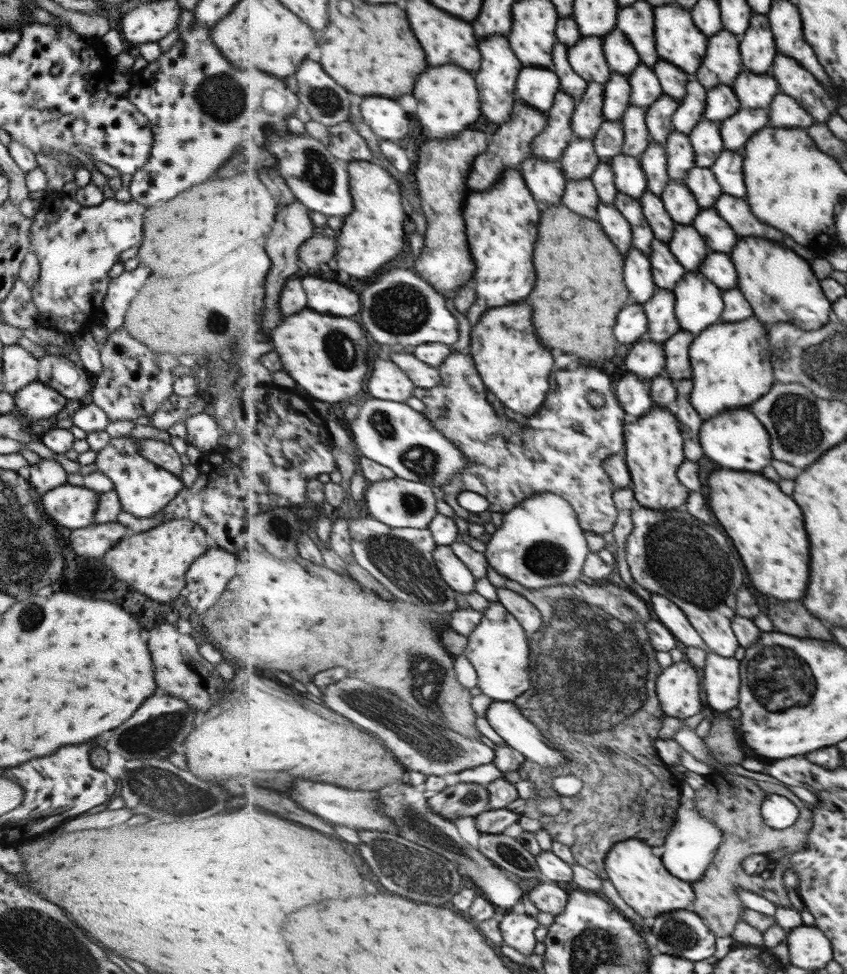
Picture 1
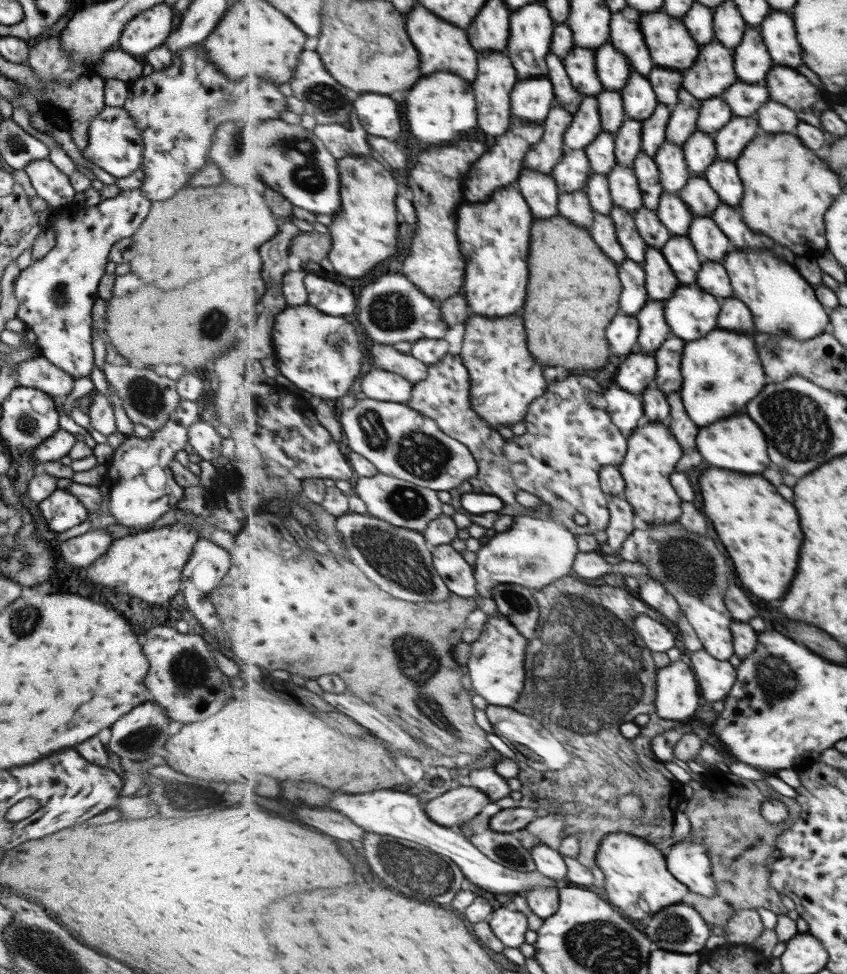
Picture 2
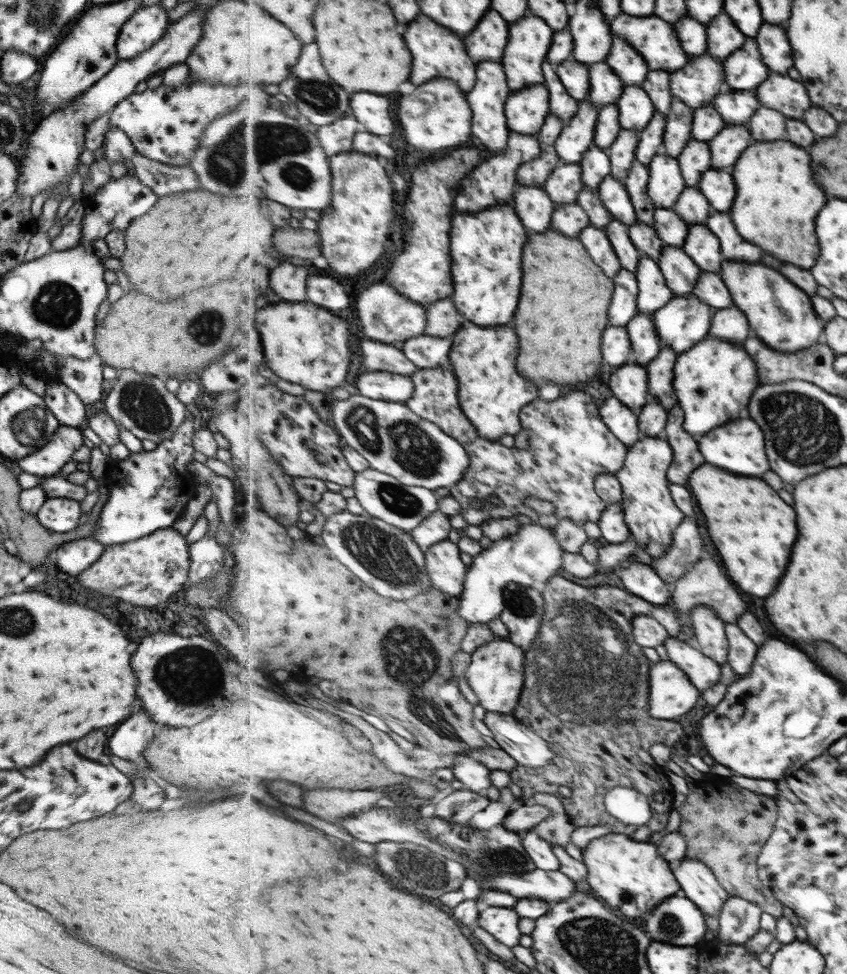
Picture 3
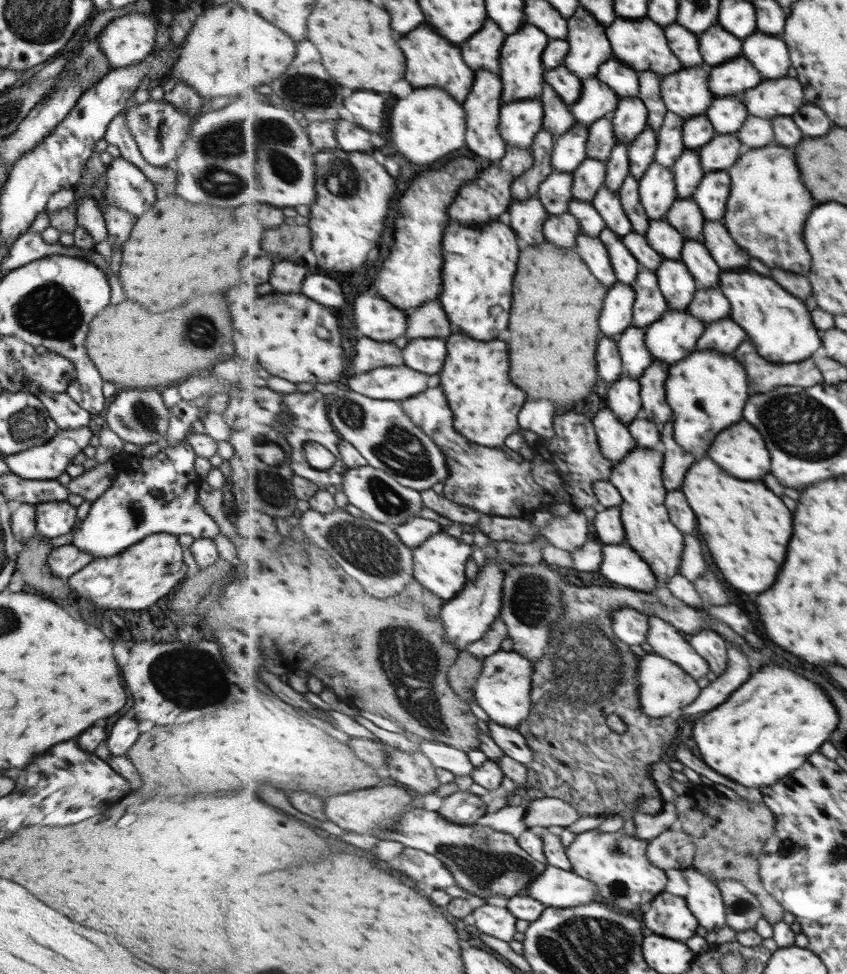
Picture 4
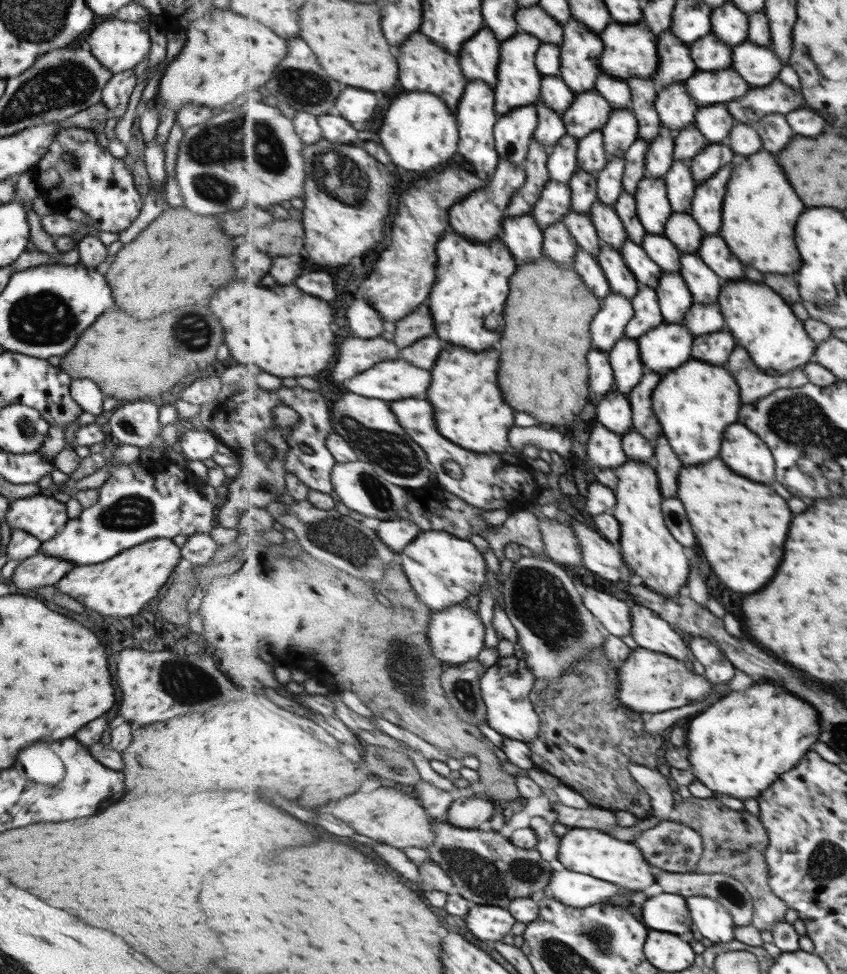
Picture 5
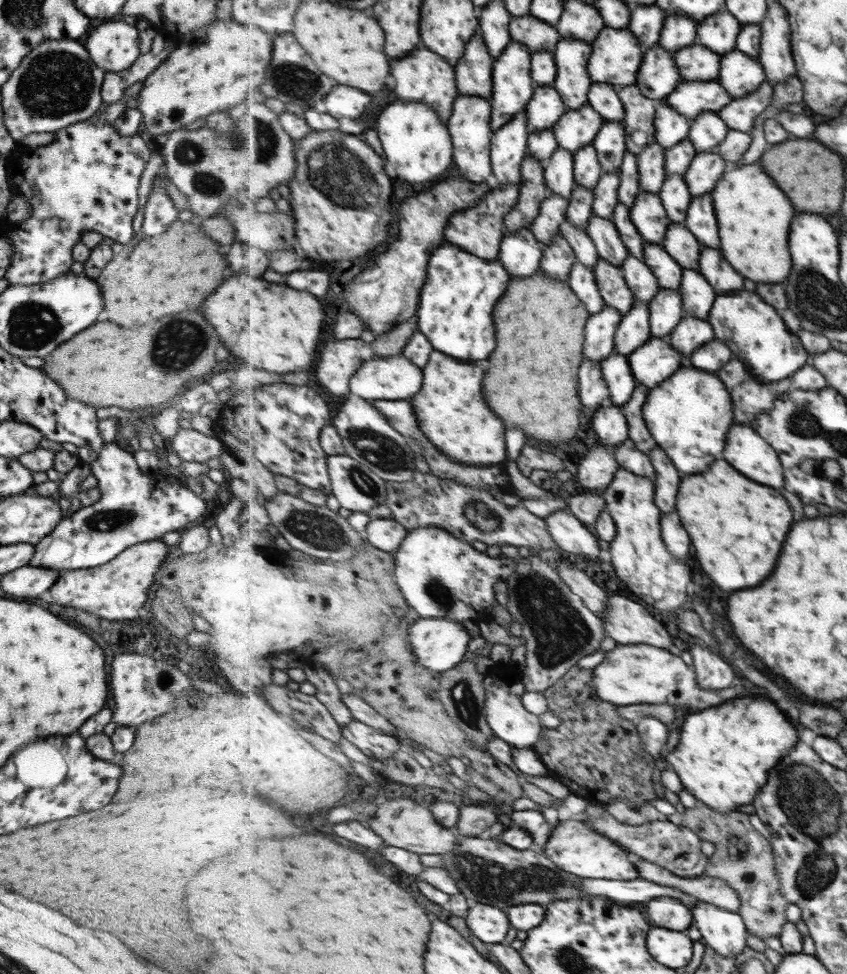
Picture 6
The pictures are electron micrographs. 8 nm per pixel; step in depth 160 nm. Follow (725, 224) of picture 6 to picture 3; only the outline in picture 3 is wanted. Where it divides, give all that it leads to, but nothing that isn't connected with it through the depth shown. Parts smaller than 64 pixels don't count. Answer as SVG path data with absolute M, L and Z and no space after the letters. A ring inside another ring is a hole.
M786 139L776 141L752 142L747 151L731 168L737 185L736 203L731 212L737 224L737 230L745 240L765 248L783 264L791 263L811 270L821 257L821 246L818 232L815 230L817 214L827 202L825 190L817 184L811 166L811 154L799 148L793 141Z

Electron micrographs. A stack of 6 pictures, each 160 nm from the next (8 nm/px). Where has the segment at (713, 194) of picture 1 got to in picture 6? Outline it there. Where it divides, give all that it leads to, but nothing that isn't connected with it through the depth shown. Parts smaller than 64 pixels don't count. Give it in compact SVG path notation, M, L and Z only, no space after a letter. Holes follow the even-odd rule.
M670 224L663 246L684 269L700 270L704 248L700 240L684 224Z

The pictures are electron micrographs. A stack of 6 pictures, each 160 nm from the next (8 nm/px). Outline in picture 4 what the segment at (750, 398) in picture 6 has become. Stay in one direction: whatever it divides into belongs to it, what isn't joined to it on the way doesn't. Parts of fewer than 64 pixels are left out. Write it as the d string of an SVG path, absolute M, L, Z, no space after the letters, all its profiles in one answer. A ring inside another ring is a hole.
M751 340L745 341L733 354L737 360L741 361L741 364L745 365L749 375L749 384L753 384L755 392L769 392L773 388L788 386L809 388L824 382L823 373L816 363L817 356L800 363L777 364L761 356Z

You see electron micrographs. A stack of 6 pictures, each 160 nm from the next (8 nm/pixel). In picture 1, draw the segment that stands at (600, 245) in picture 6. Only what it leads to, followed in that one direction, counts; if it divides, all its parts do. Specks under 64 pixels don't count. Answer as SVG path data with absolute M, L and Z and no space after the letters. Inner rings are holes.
M621 152L614 156L610 165L615 173L617 190L635 198L635 200L641 200L648 190L648 182L647 173L643 168L640 157Z

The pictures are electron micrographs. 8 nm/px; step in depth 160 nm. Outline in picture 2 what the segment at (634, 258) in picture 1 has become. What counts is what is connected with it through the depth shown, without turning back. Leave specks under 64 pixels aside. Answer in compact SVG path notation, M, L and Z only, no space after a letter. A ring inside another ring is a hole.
M625 260L620 267L620 279L624 290L620 296L620 312L626 315L637 315L650 300L646 287L647 273L644 264Z

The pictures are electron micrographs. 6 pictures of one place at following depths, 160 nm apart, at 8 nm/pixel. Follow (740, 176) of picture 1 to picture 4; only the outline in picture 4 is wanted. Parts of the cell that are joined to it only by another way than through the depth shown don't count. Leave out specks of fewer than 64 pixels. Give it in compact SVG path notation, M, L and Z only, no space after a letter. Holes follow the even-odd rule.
M729 171L705 173L693 200L699 204L706 221L724 222L728 212L729 196L732 195L732 176Z

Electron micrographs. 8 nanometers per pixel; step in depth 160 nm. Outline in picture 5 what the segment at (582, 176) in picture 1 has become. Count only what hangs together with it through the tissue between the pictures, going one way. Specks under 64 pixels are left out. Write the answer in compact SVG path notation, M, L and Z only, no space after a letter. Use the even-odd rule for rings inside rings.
M550 181L544 190L544 194L536 204L535 218L539 228L545 230L564 220L564 217L572 211L572 191L567 184Z

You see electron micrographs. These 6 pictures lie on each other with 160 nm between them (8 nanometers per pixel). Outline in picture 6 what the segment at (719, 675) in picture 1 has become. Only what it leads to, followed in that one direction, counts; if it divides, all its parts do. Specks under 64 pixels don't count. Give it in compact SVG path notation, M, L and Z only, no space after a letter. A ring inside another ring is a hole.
M611 593L608 618L603 618L606 636L620 644L650 644L671 648L674 637L663 622L653 618L645 604L625 593Z

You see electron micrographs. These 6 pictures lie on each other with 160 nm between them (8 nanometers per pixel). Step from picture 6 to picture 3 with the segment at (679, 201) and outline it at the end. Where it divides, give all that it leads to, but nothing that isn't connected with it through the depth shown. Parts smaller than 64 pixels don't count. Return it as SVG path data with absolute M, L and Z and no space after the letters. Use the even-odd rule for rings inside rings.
M691 139L678 156L686 186L697 188L704 172L713 168L712 150L708 141Z

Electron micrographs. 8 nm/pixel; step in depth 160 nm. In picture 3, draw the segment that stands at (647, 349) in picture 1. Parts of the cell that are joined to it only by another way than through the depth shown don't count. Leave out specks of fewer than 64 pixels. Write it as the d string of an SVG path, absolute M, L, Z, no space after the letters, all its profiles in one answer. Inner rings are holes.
M633 361L625 363L610 376L609 387L613 396L620 398L634 411L643 408L651 398L648 368Z

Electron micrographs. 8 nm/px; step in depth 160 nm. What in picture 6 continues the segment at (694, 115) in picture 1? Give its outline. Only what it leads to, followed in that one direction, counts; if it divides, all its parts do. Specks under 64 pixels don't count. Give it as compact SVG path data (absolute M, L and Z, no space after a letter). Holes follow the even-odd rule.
M652 142L639 156L639 172L643 192L660 194L667 180L666 150L657 142Z

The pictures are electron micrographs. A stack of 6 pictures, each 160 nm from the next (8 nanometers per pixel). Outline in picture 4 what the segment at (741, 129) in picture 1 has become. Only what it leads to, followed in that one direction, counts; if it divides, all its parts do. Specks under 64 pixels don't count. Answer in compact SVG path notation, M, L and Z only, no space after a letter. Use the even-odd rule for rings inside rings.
M717 134L711 142L699 150L701 164L706 173L713 171L727 171L735 166L741 155L746 151L744 142L737 134Z

